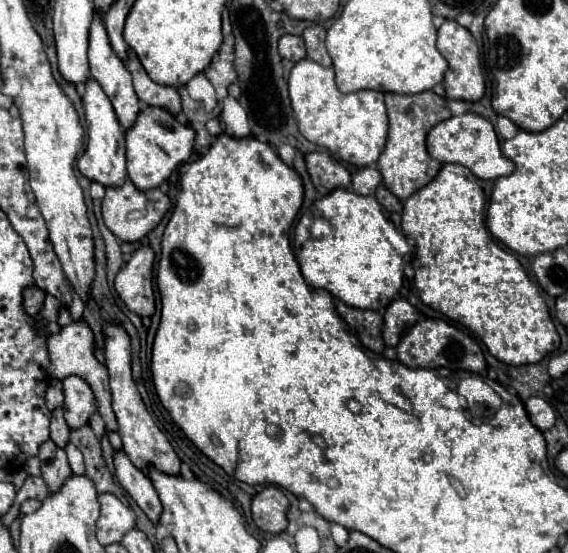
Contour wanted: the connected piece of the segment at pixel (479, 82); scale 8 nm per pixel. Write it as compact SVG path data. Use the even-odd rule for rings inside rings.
M445 21L437 31L437 49L449 63L449 71L443 79L445 97L451 101L479 101L485 91L485 79L479 59L479 47L473 35L457 21Z

